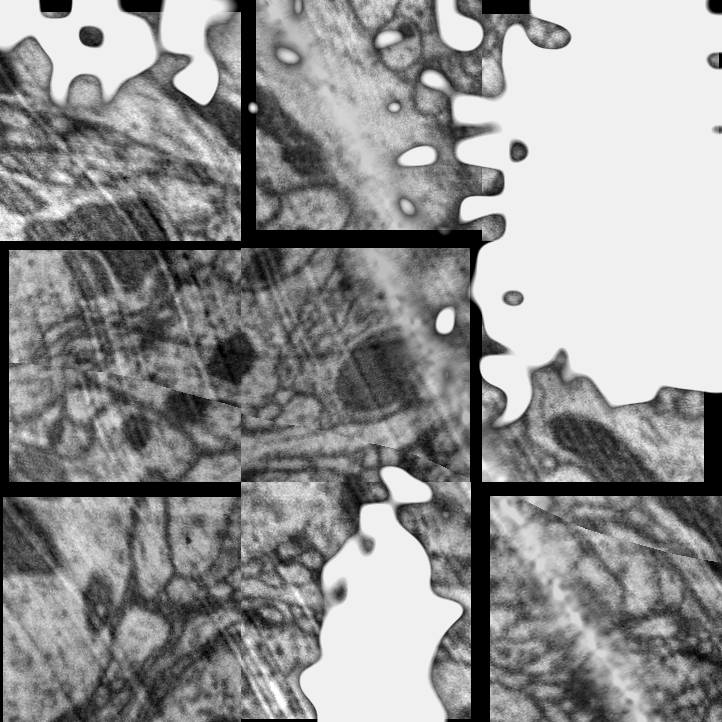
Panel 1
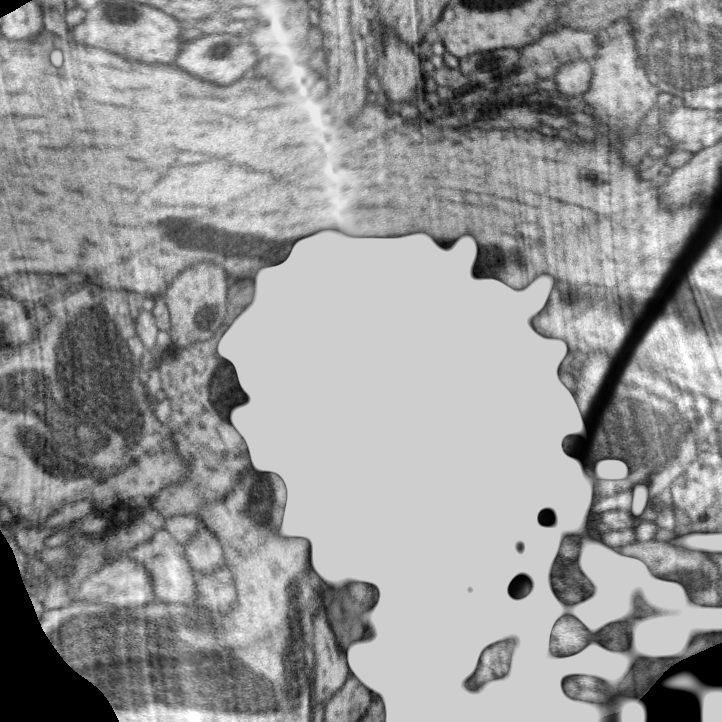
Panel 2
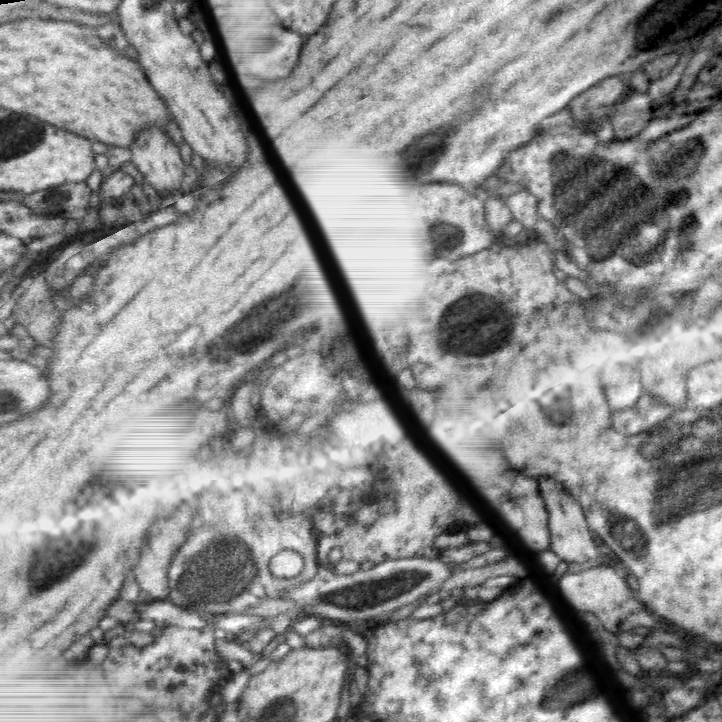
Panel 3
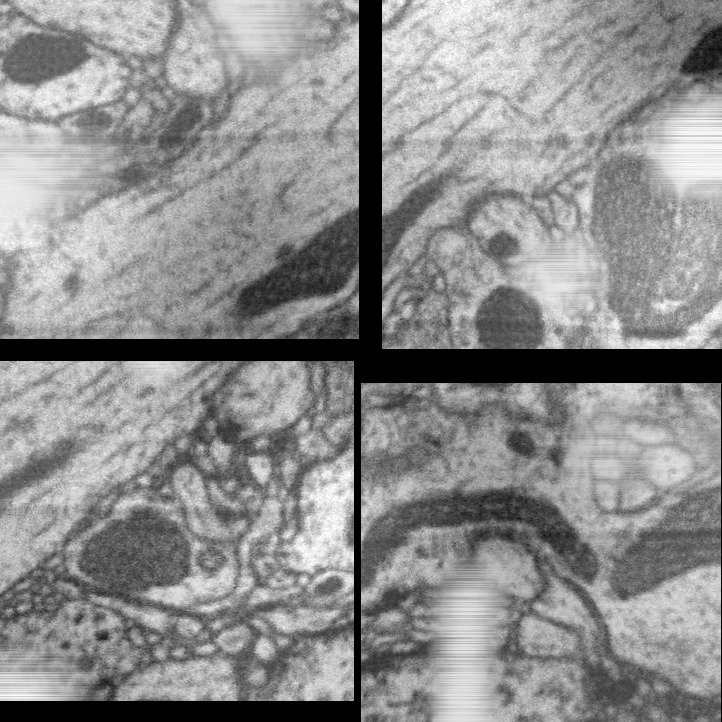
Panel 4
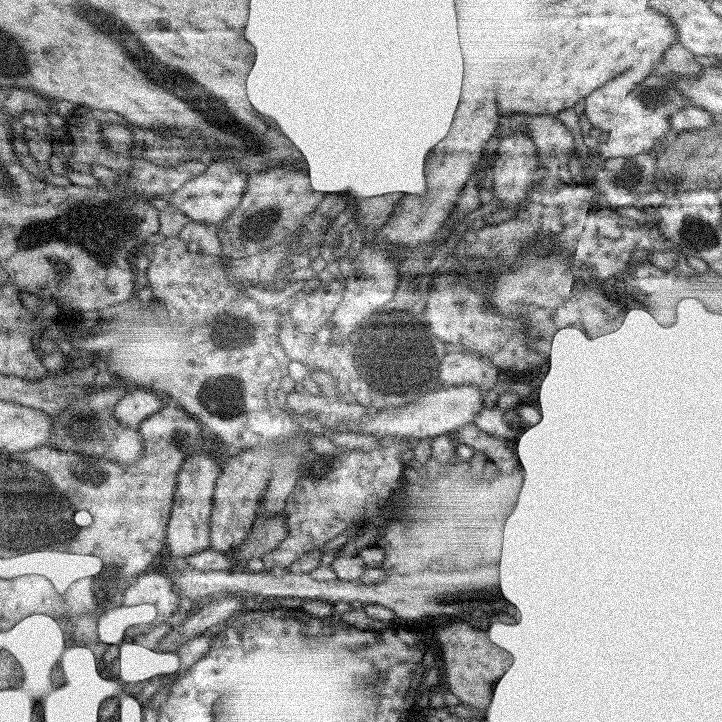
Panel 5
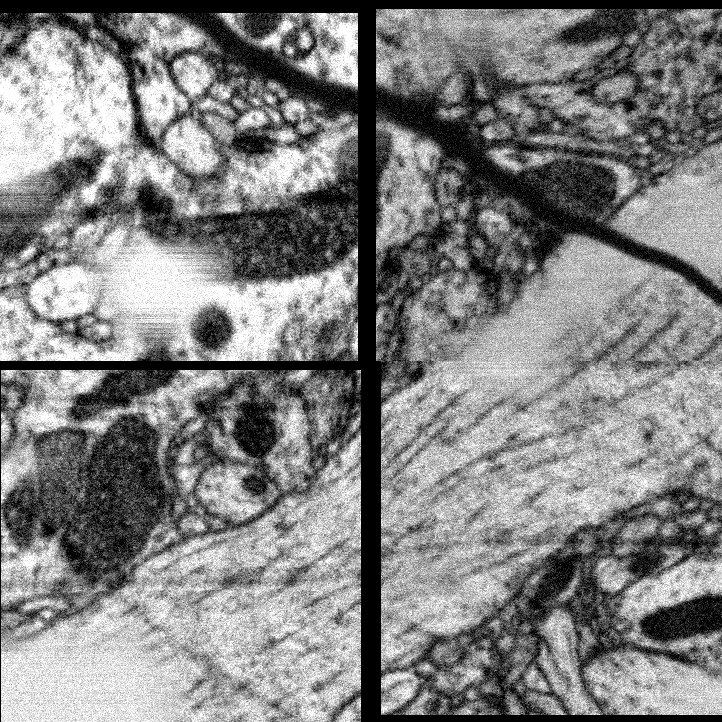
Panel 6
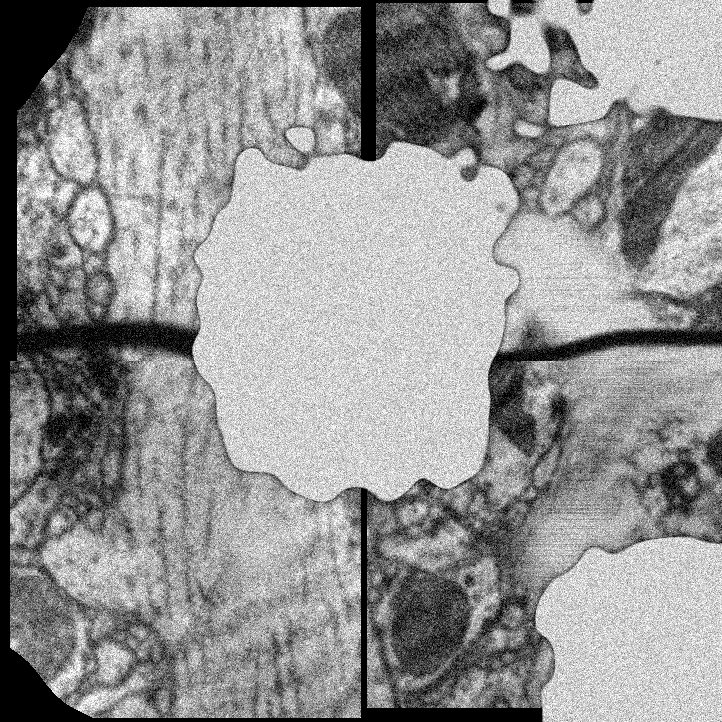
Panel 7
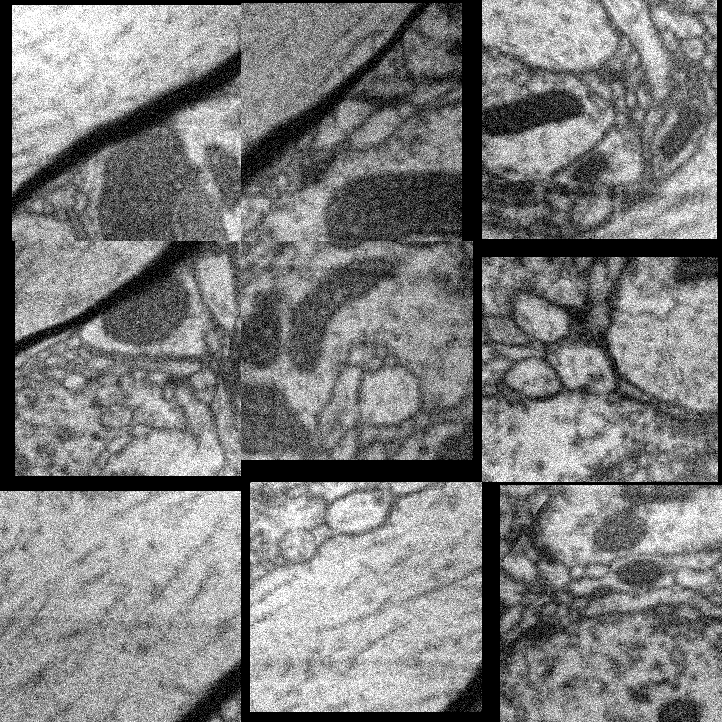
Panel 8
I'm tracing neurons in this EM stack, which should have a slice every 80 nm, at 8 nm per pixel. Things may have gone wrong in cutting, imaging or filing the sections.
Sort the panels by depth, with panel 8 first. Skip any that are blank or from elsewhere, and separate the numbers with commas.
8, 6, 7, 4, 2, 3, 1, 5

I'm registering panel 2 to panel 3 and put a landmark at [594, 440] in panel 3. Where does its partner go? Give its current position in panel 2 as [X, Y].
[259, 579]

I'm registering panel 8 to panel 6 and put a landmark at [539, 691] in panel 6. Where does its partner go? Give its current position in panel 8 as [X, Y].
[678, 36]

